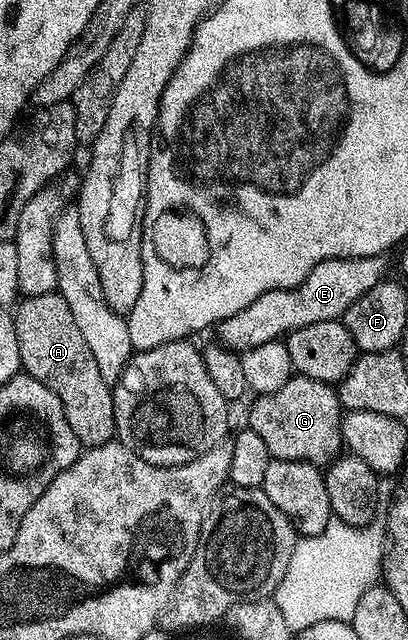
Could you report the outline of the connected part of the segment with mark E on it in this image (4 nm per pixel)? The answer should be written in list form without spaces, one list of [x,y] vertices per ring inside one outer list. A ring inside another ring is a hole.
[[[380,254],[368,257],[336,257],[324,260],[311,269],[306,277],[294,289],[275,289],[264,292],[250,306],[242,308],[228,316],[218,326],[219,342],[236,352],[244,352],[251,347],[279,340],[298,327],[311,323],[335,321],[343,318],[351,303],[356,302],[371,287],[385,278],[389,256]]]

